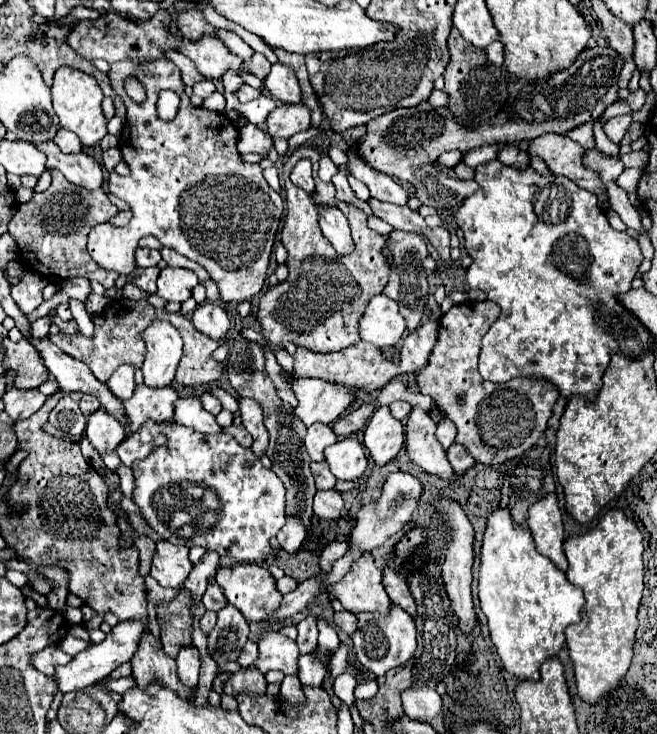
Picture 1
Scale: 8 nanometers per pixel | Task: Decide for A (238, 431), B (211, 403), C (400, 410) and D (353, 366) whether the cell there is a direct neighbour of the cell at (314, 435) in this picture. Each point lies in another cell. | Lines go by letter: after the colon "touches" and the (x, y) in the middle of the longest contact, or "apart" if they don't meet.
A: apart
B: apart
C: apart
D: apart

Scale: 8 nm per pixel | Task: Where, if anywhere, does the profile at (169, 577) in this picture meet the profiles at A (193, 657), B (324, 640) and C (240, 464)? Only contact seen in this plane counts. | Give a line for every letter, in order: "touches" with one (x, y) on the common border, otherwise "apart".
A: apart
B: apart
C: touches (177, 543)

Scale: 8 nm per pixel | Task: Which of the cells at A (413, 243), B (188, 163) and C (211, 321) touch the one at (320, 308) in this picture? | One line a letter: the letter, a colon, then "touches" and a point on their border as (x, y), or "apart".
A: touches (386, 261)
B: touches (283, 214)
C: apart

